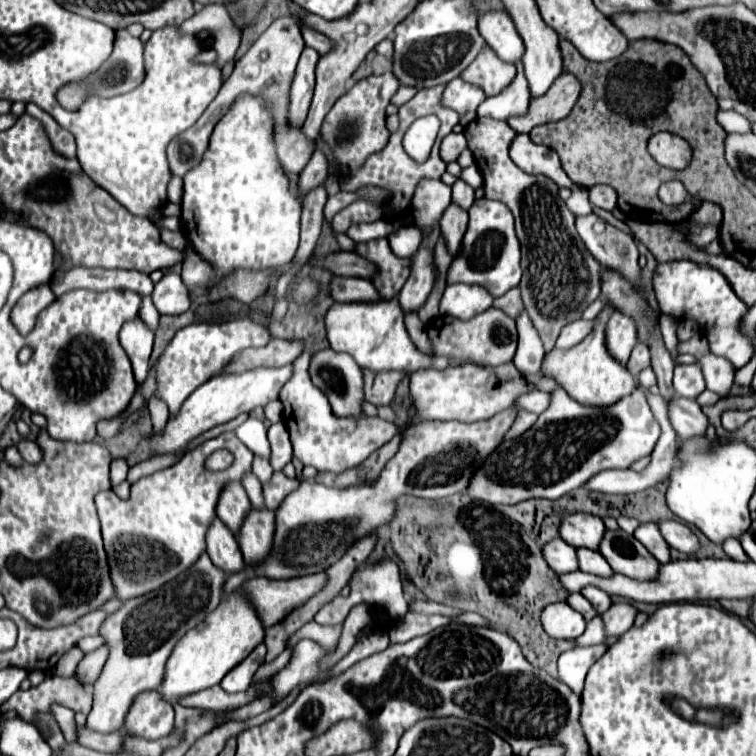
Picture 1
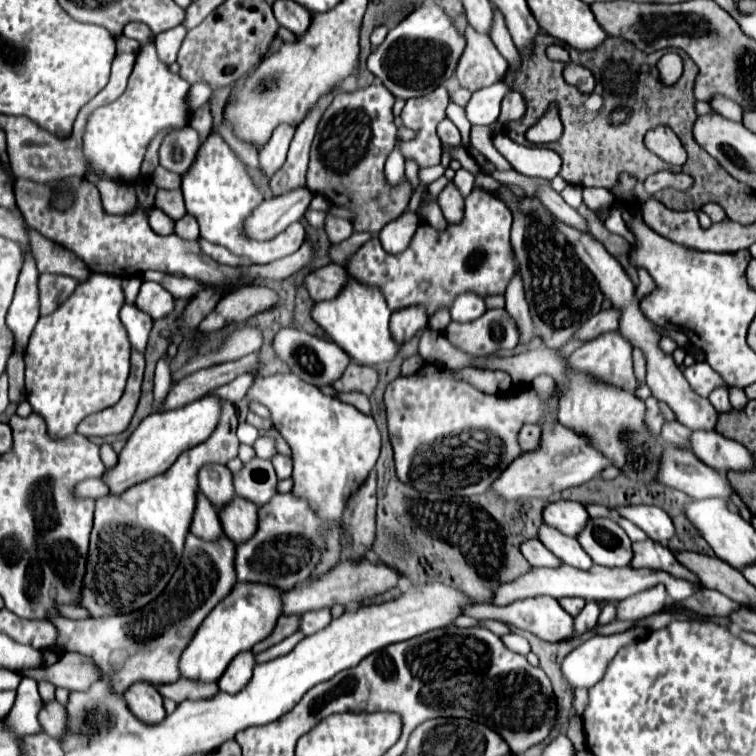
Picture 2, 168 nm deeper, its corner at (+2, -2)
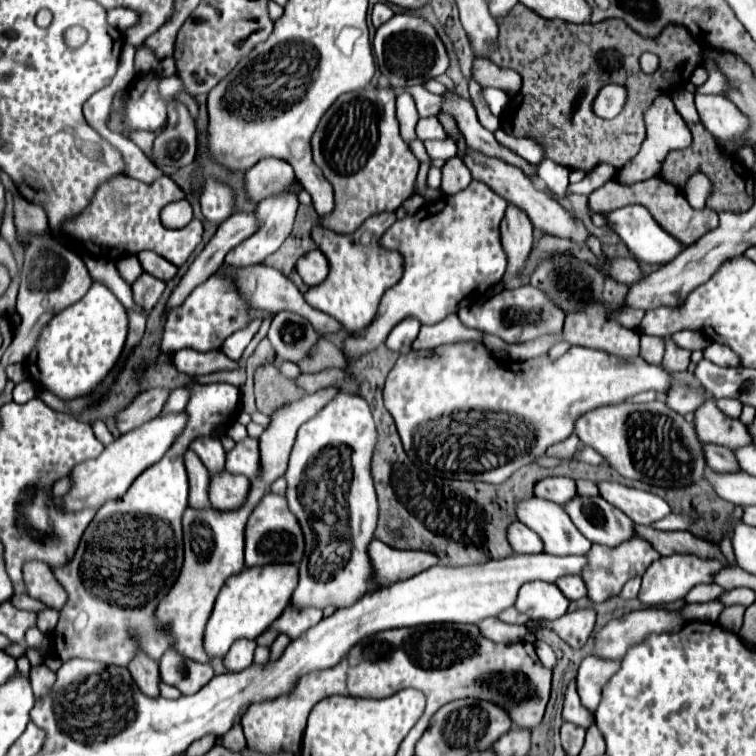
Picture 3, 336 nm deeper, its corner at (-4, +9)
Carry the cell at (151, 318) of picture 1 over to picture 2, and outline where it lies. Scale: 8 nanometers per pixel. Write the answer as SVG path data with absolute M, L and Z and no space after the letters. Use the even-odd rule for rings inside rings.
M129 276L123 280L123 292L125 292L125 302L135 306L137 294L139 294L139 286L141 286L141 278L139 276Z

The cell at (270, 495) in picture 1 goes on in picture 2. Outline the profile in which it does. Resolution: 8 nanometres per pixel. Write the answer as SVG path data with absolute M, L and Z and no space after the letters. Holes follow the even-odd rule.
M253 458L233 476L237 496L251 500L257 506L267 504L277 494L277 476L269 460Z

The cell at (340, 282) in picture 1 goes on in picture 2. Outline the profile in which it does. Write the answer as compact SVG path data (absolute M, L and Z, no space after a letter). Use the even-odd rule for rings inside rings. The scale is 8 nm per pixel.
M327 264L305 278L305 288L315 302L323 302L337 298L347 286L347 282L349 274L345 268L341 268L341 264Z

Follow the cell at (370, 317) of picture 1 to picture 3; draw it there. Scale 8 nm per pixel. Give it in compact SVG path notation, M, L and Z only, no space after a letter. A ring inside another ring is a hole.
M395 213L373 215L363 223L361 229L357 229L351 235L339 235L319 225L311 229L311 239L317 243L319 251L325 253L329 261L329 277L325 277L323 285L309 287L309 291L305 293L305 301L311 307L335 317L349 333L357 333L373 321L381 295L385 293L387 287L395 285L403 275L403 257L397 251L391 251L379 245L379 239L395 223L395 219L397 219ZM363 229L369 229L375 235L373 243L367 247L359 241L359 235Z

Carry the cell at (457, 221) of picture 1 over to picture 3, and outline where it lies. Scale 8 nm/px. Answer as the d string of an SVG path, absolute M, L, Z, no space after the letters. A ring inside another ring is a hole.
M451 157L441 167L441 191L453 195L463 191L471 183L471 173L459 157Z

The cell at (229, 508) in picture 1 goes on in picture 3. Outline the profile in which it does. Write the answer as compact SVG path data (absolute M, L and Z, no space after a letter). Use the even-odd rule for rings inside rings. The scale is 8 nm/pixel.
M199 437L193 441L191 449L199 455L209 473L219 473L225 469L225 449L217 437Z

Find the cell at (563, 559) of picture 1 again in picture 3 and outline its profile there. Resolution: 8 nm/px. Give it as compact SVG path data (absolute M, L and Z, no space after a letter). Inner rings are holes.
M513 521L513 525L509 525L507 537L509 537L509 545L513 553L541 553L543 551L543 543L537 537L537 533L527 529L519 521Z

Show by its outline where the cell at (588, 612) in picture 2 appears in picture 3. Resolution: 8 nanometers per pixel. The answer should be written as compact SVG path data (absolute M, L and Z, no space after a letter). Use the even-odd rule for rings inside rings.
M577 609L573 613L565 613L565 617L559 617L557 621L535 620L534 622L530 620L527 623L528 628L533 625L557 631L557 635L567 645L571 645L573 649L581 649L593 631L595 611L593 609Z

